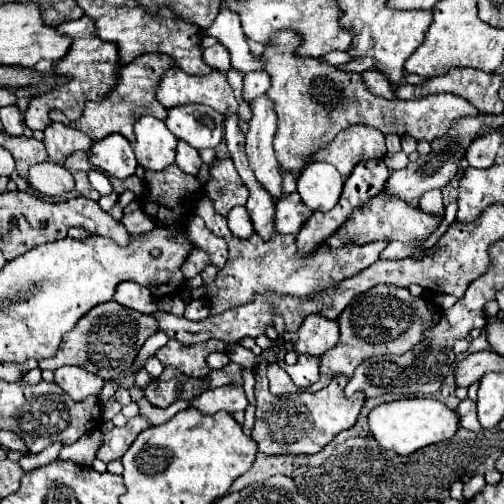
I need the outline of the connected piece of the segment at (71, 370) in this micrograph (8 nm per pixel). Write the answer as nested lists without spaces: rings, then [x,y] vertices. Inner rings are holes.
[[[61,367],[55,369],[55,383],[71,399],[87,399],[89,395],[101,395],[105,381],[93,373],[87,373],[81,367]]]

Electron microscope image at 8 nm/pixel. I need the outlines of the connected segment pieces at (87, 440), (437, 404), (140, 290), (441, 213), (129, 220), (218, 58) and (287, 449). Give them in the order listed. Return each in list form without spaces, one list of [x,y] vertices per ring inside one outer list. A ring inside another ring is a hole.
[[[101,431],[83,435],[77,443],[63,447],[59,453],[59,459],[69,459],[69,461],[75,461],[81,465],[91,465],[95,459],[95,451],[99,447],[99,439],[101,439]]]
[[[427,397],[399,399],[399,401],[383,403],[383,405],[377,405],[369,413],[369,429],[371,429],[373,437],[377,439],[377,443],[383,449],[395,451],[399,455],[409,455],[425,445],[445,441],[445,439],[453,437],[457,427],[459,427],[457,413],[447,409],[441,401],[427,399]]]
[[[125,281],[117,287],[115,291],[115,297],[113,297],[117,303],[121,303],[123,307],[129,307],[129,309],[135,309],[139,313],[155,313],[157,311],[157,299],[139,283],[133,283],[133,281]]]
[[[433,189],[429,191],[427,195],[421,197],[421,211],[429,213],[429,215],[435,215],[439,219],[445,217],[445,205],[443,205],[443,195],[439,189]]]
[[[137,209],[137,211],[129,213],[129,215],[123,215],[121,223],[125,225],[125,229],[131,235],[143,235],[147,231],[153,231],[153,227],[155,227],[153,219],[149,219],[149,215],[145,215],[145,211],[141,211],[141,209]]]
[[[221,43],[203,49],[203,59],[205,59],[205,63],[209,67],[213,67],[213,69],[217,69],[221,73],[227,73],[231,69],[231,65],[229,65],[229,51],[225,51],[225,47]]]
[[[261,363],[253,369],[255,375],[255,427],[253,441],[259,445],[259,451],[265,455],[311,455],[321,451],[337,433],[355,425],[359,409],[365,401],[363,393],[357,393],[351,399],[345,399],[343,387],[347,379],[343,375],[335,375],[327,387],[317,393],[293,393],[293,395],[273,395],[269,391],[267,381],[267,365]]]

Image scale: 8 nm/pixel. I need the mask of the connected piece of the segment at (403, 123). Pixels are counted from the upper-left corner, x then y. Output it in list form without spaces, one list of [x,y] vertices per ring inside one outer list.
[[[281,31],[273,37],[271,45],[267,45],[263,53],[265,71],[271,75],[271,89],[267,95],[273,99],[279,117],[273,147],[279,169],[289,171],[291,175],[303,171],[305,165],[311,163],[313,153],[329,145],[341,129],[347,129],[351,125],[369,125],[379,129],[383,135],[411,135],[417,141],[433,143],[441,135],[447,135],[453,121],[483,115],[465,99],[449,93],[427,95],[413,101],[387,101],[383,97],[375,97],[367,91],[359,73],[343,73],[333,65],[321,63],[317,59],[293,55],[299,43],[301,41],[297,33]]]

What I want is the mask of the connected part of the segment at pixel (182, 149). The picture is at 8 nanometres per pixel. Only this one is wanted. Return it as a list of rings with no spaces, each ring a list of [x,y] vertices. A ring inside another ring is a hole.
[[[179,141],[179,145],[177,145],[175,163],[181,167],[181,171],[185,171],[189,175],[197,175],[201,165],[203,165],[199,151],[195,147],[189,147],[189,143],[185,143],[185,141]]]

